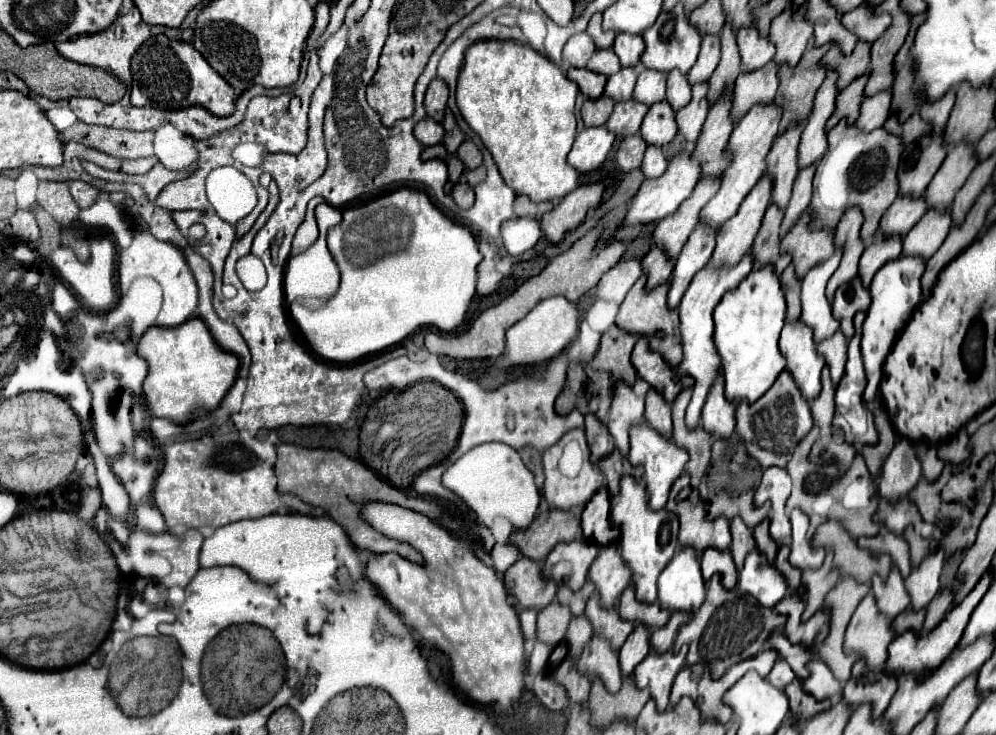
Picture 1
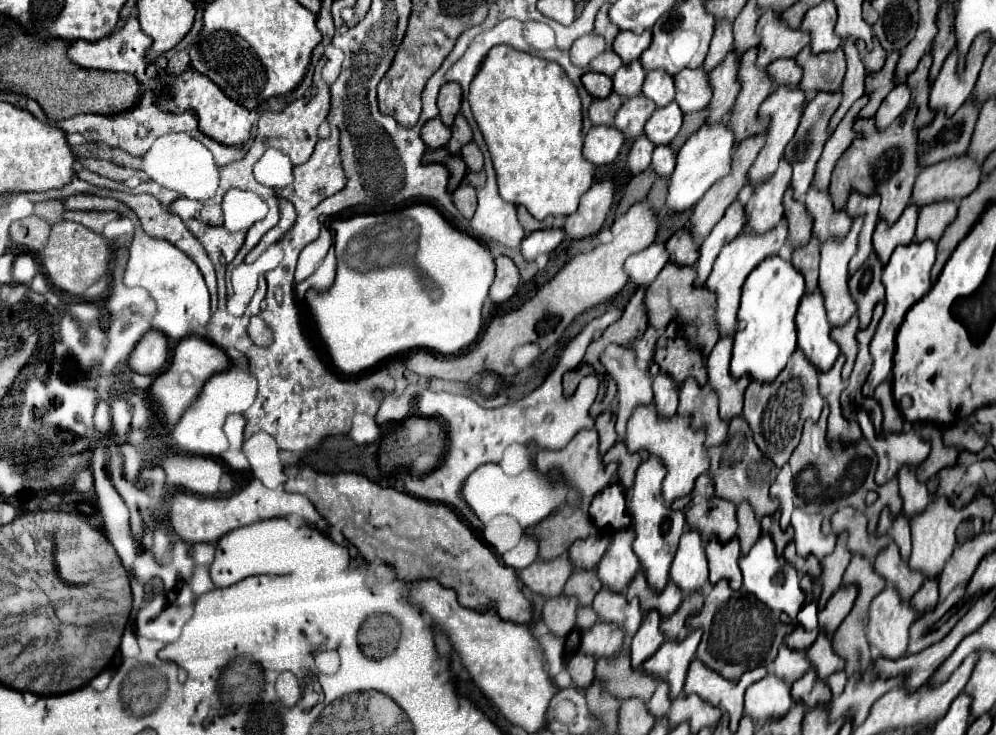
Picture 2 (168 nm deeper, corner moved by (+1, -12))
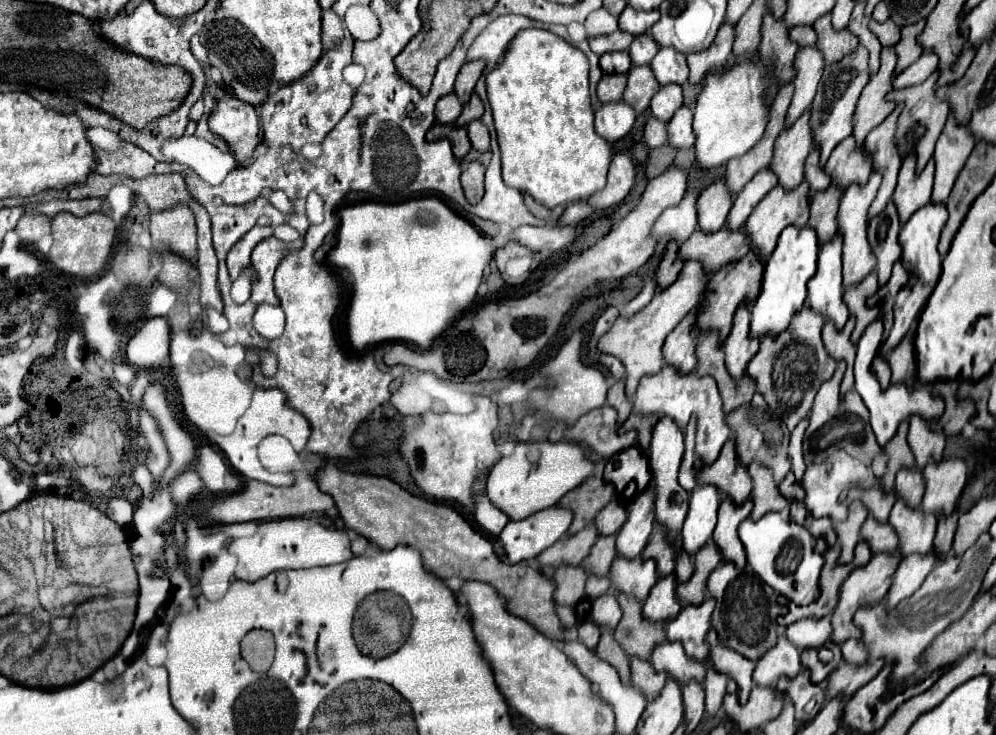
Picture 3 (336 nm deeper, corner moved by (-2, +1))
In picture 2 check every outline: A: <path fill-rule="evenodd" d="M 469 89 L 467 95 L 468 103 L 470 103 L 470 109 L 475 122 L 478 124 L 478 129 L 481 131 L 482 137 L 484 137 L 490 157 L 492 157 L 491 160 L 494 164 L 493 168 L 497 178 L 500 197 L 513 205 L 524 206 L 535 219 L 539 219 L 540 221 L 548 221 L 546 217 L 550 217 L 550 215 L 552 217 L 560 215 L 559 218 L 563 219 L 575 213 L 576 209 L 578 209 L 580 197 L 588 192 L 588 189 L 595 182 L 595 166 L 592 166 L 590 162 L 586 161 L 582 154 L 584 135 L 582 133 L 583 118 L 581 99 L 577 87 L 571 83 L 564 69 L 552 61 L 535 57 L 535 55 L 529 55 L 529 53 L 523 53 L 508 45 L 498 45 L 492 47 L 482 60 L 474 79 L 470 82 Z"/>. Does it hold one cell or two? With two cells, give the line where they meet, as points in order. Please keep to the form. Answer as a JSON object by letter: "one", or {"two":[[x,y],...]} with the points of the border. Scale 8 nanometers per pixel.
{"A":"one"}

